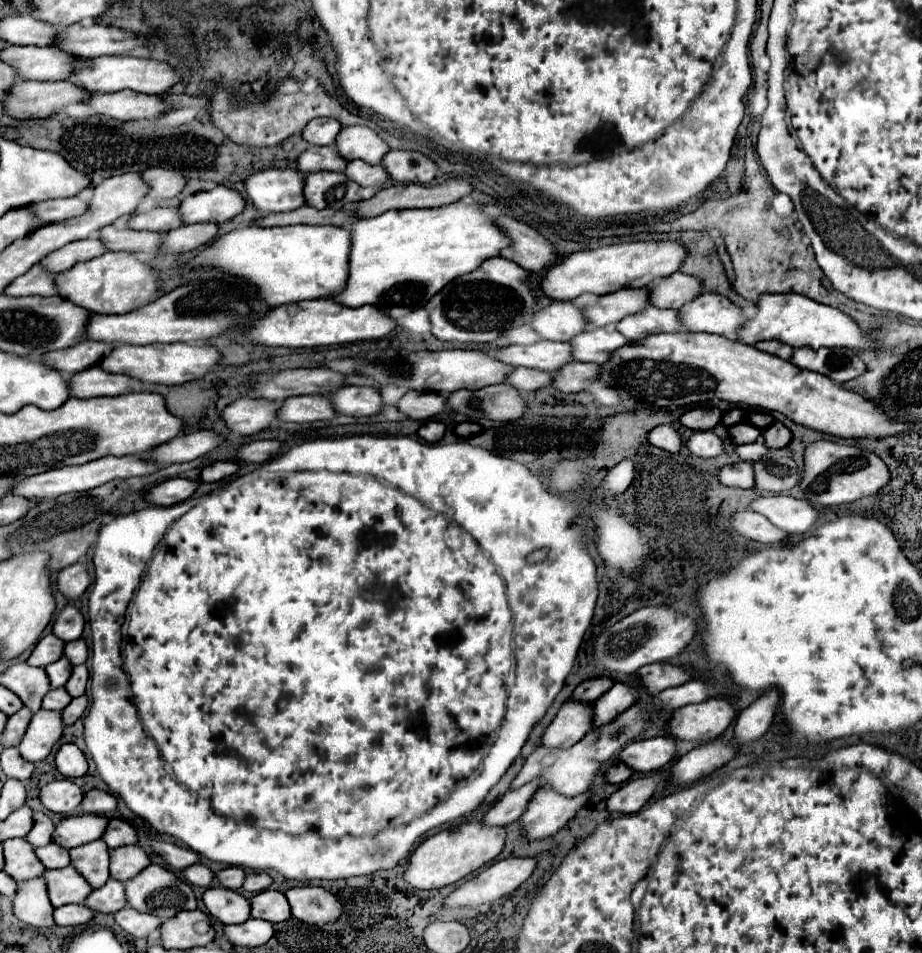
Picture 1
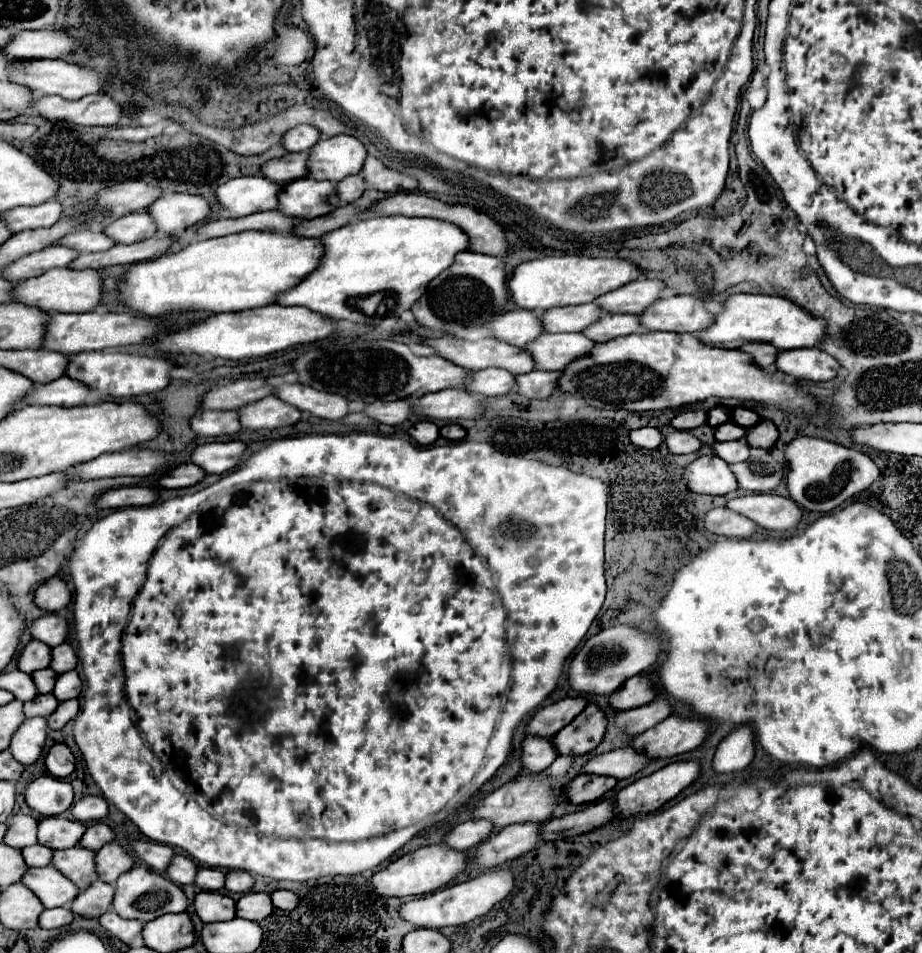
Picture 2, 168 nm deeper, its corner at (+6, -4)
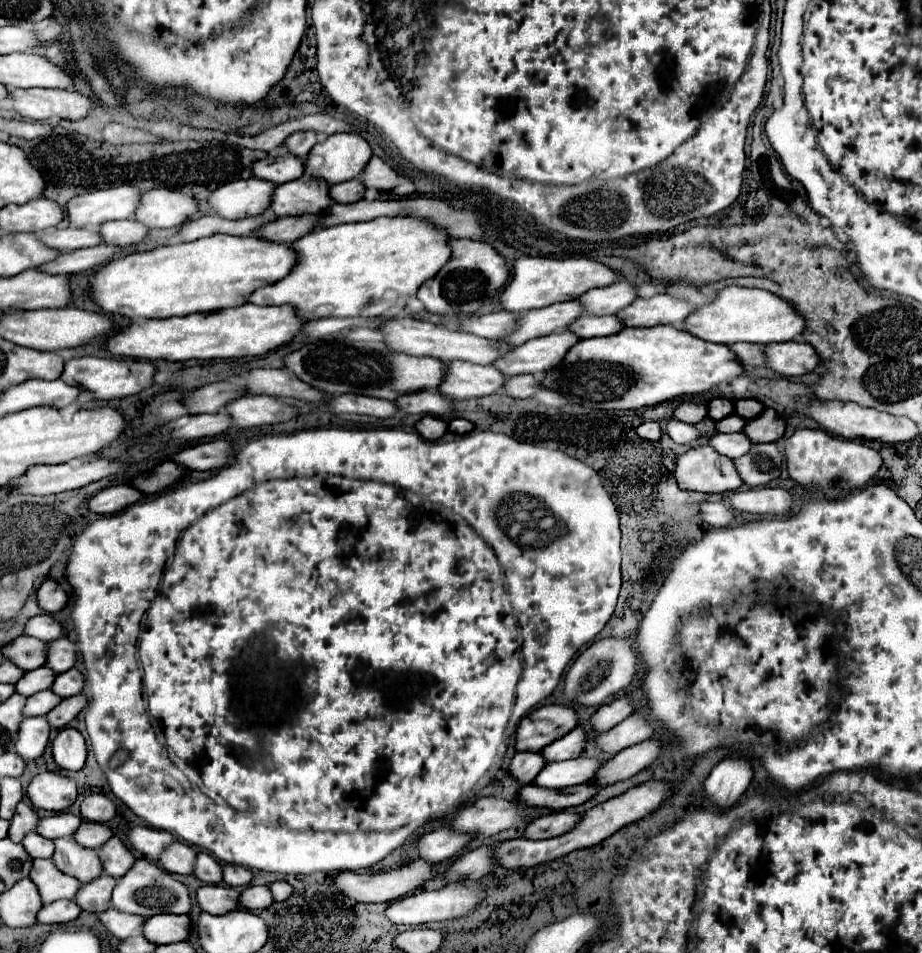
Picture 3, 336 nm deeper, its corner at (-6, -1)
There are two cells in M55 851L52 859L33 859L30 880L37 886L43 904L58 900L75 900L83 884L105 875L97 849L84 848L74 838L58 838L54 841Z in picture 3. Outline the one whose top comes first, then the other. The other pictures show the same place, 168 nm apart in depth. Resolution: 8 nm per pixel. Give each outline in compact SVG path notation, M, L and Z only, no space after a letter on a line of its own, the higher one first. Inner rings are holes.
M58 838L54 841L53 864L69 876L86 884L105 875L97 849L84 848L74 838Z
M33 859L30 880L37 886L43 904L58 900L75 900L82 882L62 872L52 859Z

